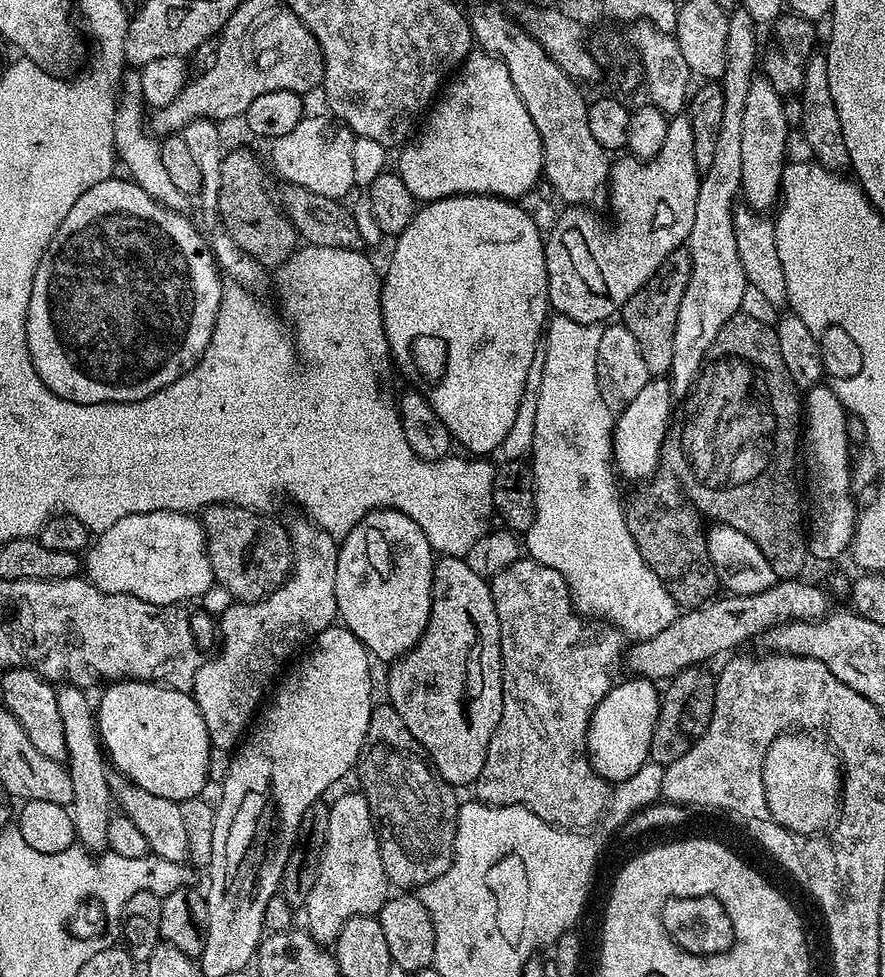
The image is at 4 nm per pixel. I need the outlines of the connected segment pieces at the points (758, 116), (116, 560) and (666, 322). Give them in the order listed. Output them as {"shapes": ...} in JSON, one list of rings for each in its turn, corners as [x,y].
{"shapes":[[[[753,79],[750,92],[746,94],[746,110],[742,113],[742,198],[747,207],[761,214],[767,213],[767,208],[772,203],[773,207],[782,196],[780,179],[784,176],[786,167],[784,151],[788,148],[788,116],[784,113],[784,104],[780,100],[783,100],[781,93],[777,92],[771,80]]],[[[163,508],[153,512],[130,514],[126,518],[118,518],[114,526],[99,533],[91,541],[90,547],[82,556],[83,575],[98,590],[110,594],[130,594],[134,598],[142,598],[142,602],[151,604],[179,604],[192,602],[188,600],[201,598],[212,589],[212,567],[208,557],[208,539],[204,536],[204,525],[195,515],[184,510]]],[[[687,247],[676,248],[658,266],[658,270],[646,281],[622,309],[622,322],[630,334],[634,334],[634,342],[638,342],[638,350],[642,350],[649,373],[660,378],[671,370],[671,359],[674,355],[674,332],[678,324],[678,310],[682,296],[686,293],[687,283],[691,276],[691,254]]]]}

